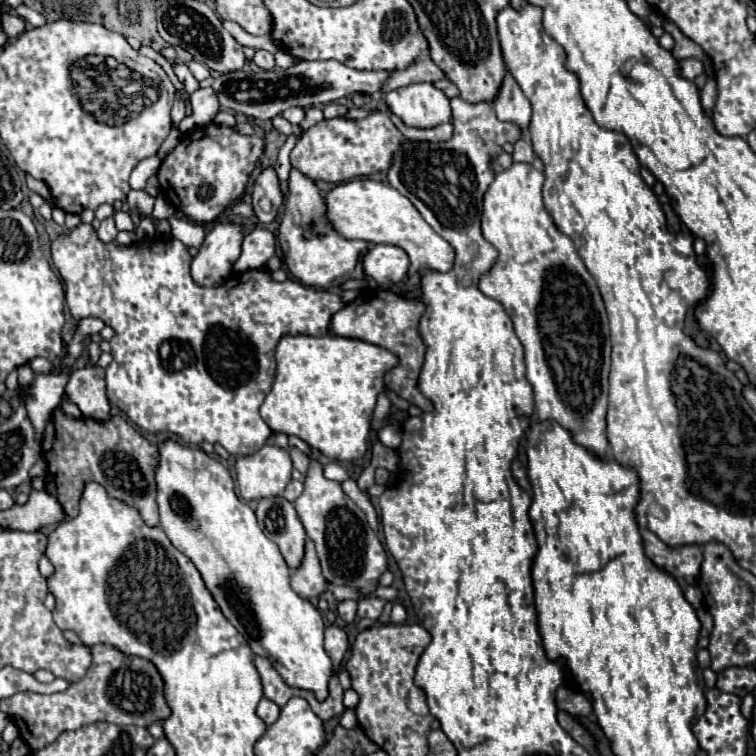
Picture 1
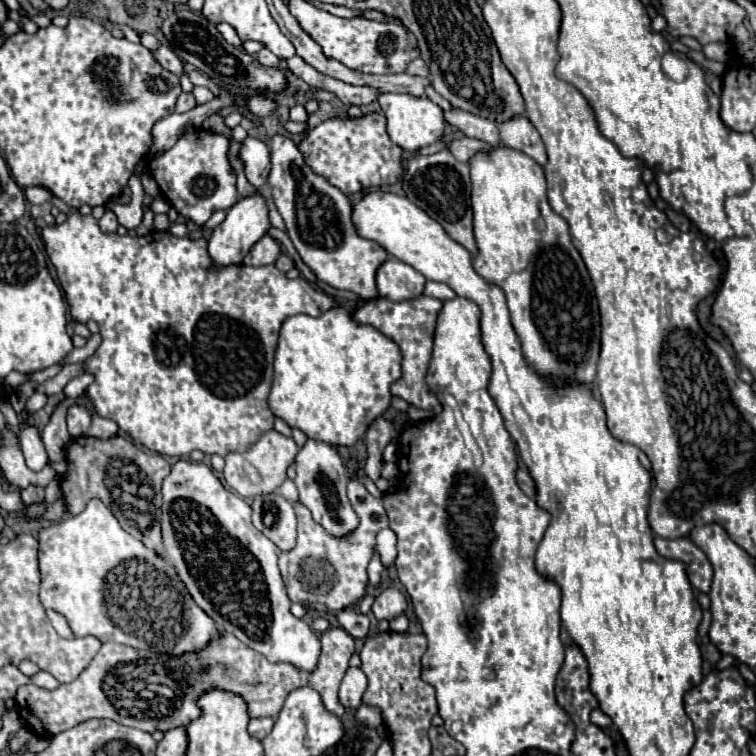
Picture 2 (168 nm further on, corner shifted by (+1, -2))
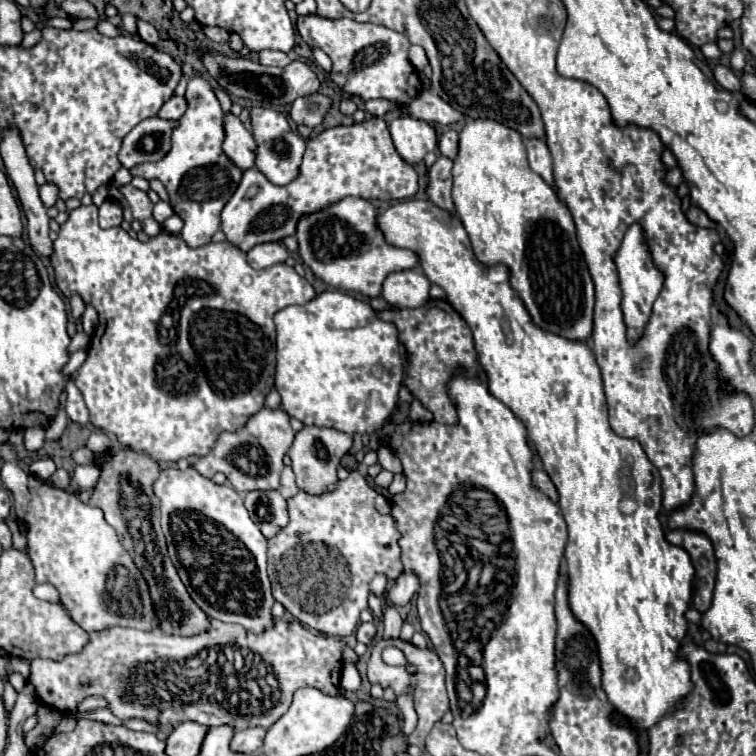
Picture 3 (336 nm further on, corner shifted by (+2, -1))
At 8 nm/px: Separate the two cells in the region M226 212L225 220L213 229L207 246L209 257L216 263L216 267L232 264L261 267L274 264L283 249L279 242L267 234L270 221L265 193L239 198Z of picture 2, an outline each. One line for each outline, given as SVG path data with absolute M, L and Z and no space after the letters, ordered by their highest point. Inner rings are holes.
M259 192L254 196L239 198L233 207L226 211L227 216L221 225L213 229L211 239L208 241L209 257L216 263L216 267L232 264L242 264L245 255L249 254L253 245L267 234L270 227L268 207L265 193Z
M268 234L263 235L263 237L253 245L252 250L249 250L249 254L245 255L242 265L261 267L274 264L282 251L283 249L279 242Z

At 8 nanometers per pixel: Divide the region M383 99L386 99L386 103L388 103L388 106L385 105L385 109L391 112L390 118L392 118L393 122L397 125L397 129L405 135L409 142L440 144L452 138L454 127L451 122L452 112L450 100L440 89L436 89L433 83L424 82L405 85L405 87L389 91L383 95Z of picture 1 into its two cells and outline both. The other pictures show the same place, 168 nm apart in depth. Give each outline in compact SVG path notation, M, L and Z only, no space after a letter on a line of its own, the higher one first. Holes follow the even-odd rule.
M414 83L383 95L386 99L385 109L394 114L403 125L419 129L431 129L441 123L451 122L452 112L450 100L433 83Z
M391 114L390 118L392 118L393 122L397 125L397 129L405 135L409 142L440 144L441 142L448 141L448 139L452 138L454 131L452 122L441 123L440 125L437 125L437 127L431 129L419 129L403 125L394 114Z

